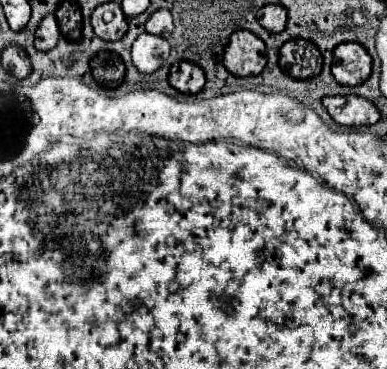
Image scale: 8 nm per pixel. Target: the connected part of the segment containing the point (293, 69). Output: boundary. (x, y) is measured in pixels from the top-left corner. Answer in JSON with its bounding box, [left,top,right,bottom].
[279,38,323,80]

